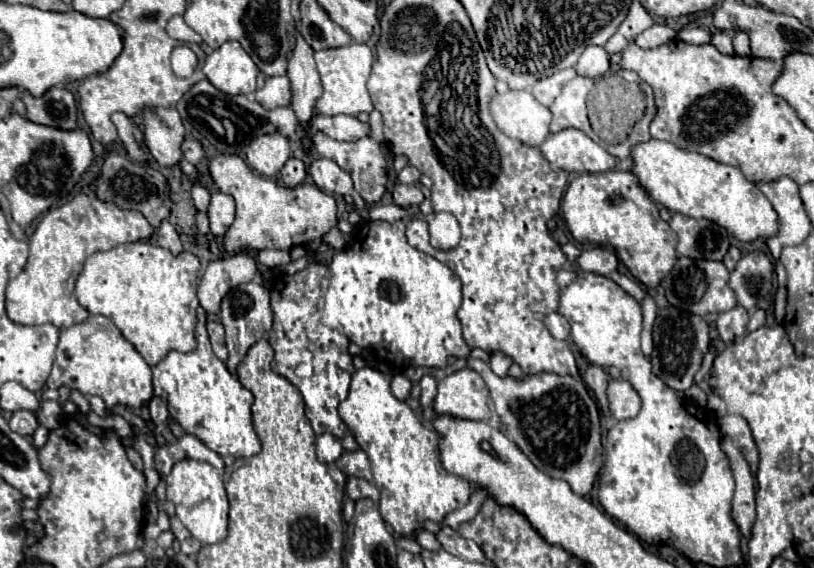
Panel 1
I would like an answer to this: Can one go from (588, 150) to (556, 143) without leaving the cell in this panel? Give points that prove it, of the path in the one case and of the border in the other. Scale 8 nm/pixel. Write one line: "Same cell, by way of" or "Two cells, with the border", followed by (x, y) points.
Same cell, by way of (570, 150)

